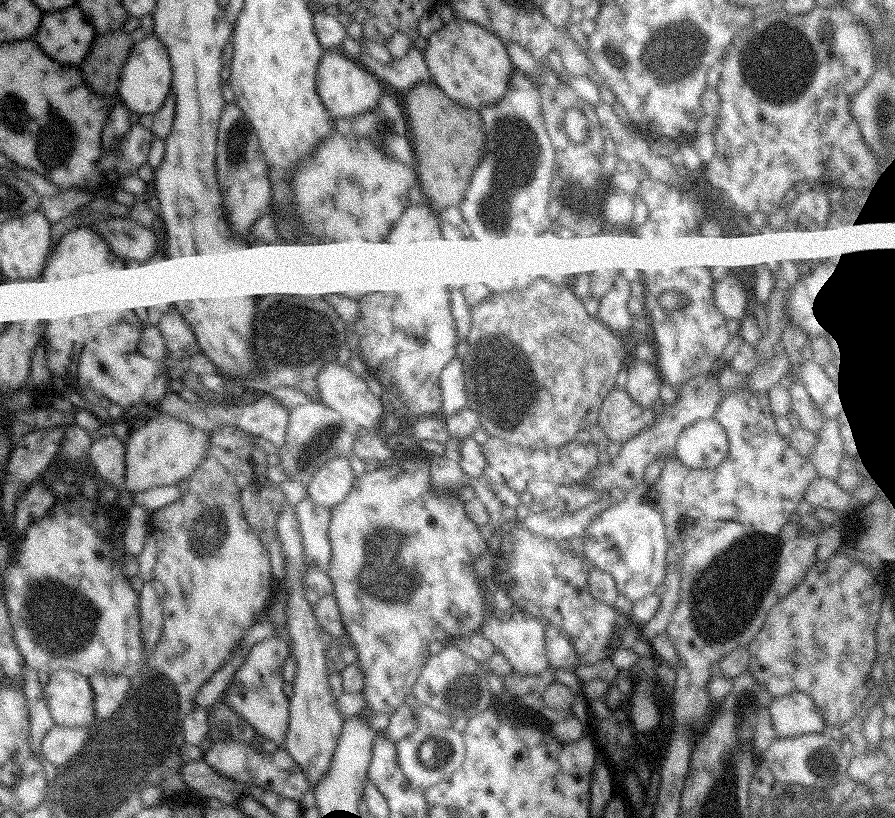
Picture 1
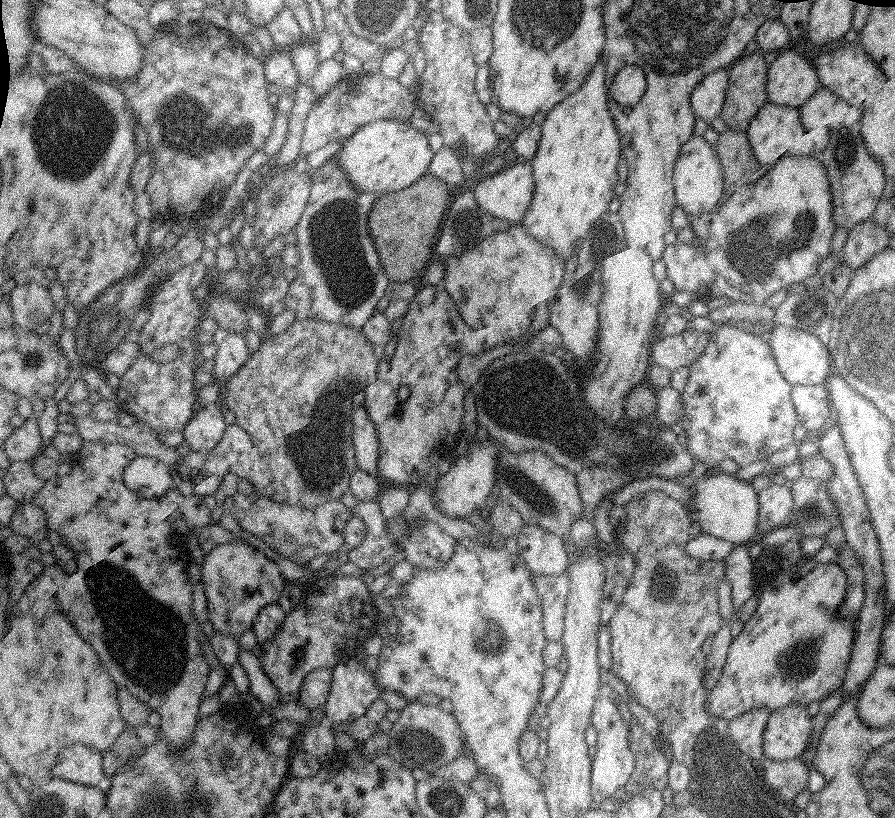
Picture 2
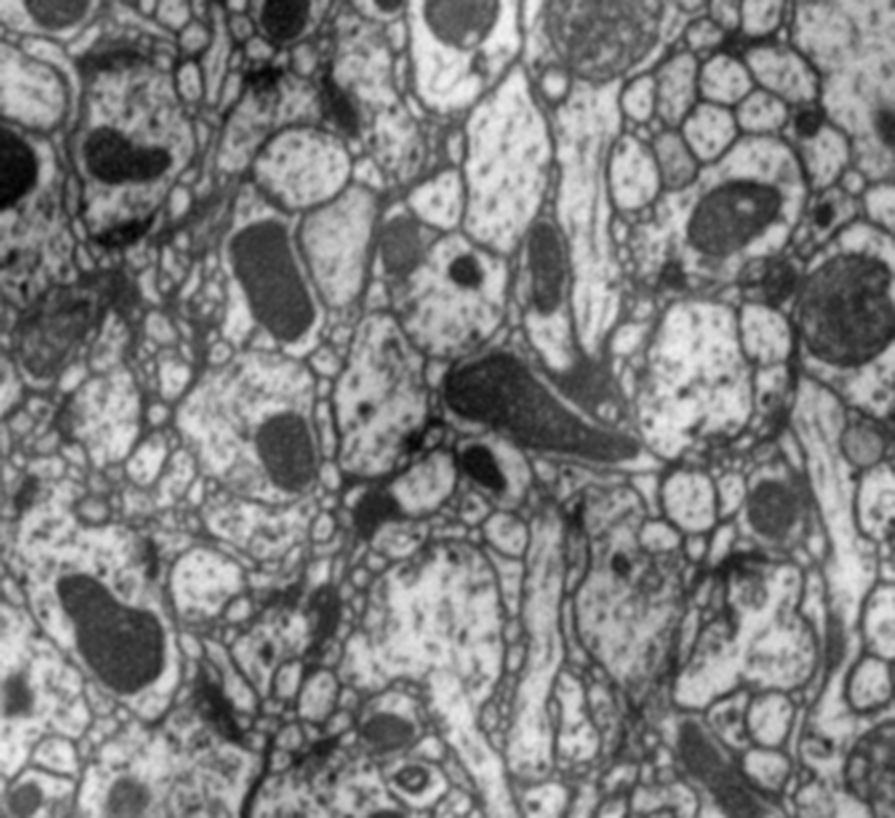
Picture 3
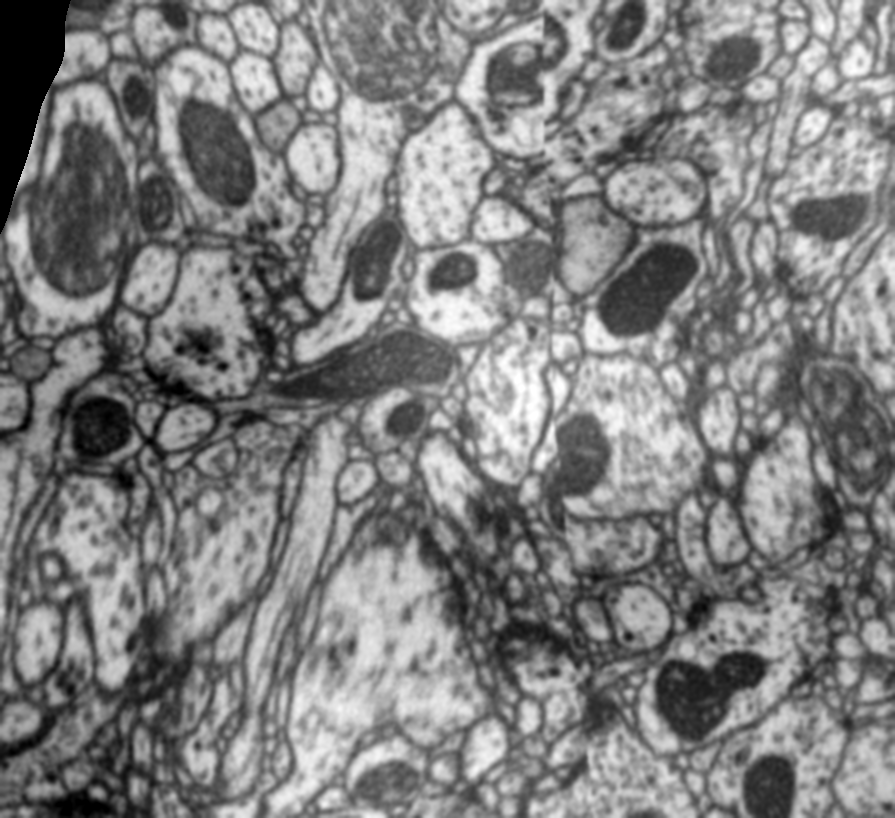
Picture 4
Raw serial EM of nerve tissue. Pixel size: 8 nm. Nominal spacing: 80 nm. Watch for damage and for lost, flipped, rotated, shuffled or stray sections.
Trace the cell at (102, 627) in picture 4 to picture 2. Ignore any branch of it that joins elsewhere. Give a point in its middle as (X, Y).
(788, 650)

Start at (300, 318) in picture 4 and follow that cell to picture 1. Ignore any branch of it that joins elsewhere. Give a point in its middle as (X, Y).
(129, 242)

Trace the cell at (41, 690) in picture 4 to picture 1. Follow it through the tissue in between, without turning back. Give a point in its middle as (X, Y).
(109, 692)

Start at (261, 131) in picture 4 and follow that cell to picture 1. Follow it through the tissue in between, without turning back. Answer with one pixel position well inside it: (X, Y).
(103, 69)

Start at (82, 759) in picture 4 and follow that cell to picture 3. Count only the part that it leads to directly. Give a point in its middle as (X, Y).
(644, 800)

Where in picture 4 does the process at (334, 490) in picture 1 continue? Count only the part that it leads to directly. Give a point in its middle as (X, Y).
(357, 479)

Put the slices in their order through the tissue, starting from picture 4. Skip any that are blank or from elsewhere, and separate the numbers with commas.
4, 3, 2, 1

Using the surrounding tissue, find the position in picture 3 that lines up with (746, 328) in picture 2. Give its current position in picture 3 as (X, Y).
(709, 305)

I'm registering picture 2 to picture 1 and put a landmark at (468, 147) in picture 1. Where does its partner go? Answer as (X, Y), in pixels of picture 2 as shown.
(379, 227)

